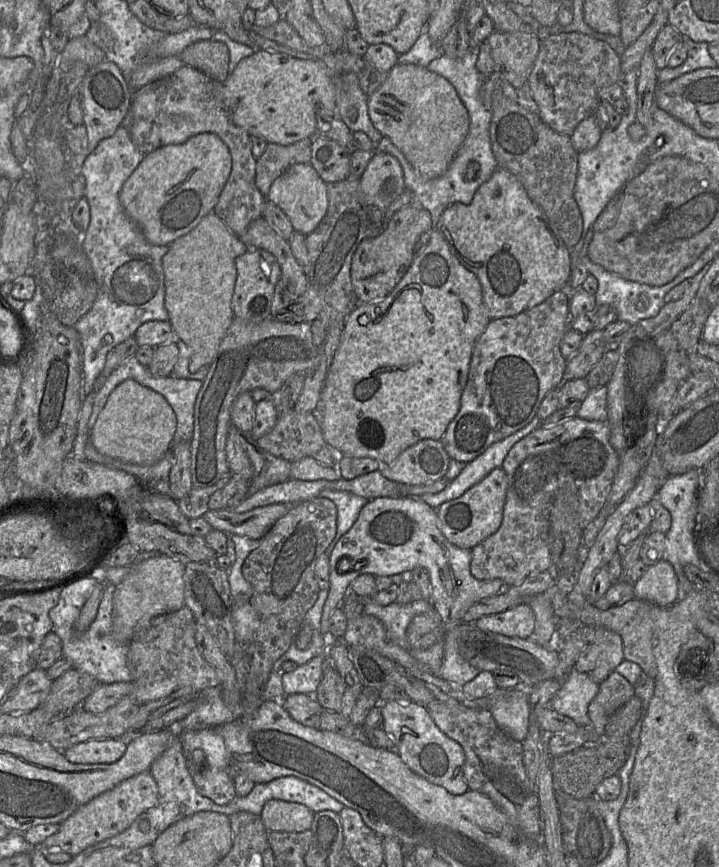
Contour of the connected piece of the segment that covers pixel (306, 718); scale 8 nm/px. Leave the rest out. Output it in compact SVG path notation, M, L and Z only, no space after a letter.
M316 693L315 697L306 694L285 694L281 704L296 722L306 727L321 729L321 715L324 709L317 701Z

